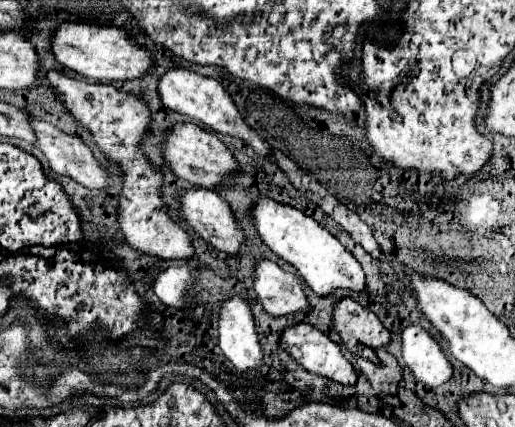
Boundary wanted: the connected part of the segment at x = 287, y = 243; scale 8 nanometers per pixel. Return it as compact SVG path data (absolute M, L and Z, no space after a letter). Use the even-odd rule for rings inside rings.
M261 198L261 202L251 212L251 220L255 222L265 246L273 250L279 258L295 266L315 294L329 296L335 290L365 292L365 274L357 258L311 216L305 216L303 212L291 206L283 206L273 200Z

